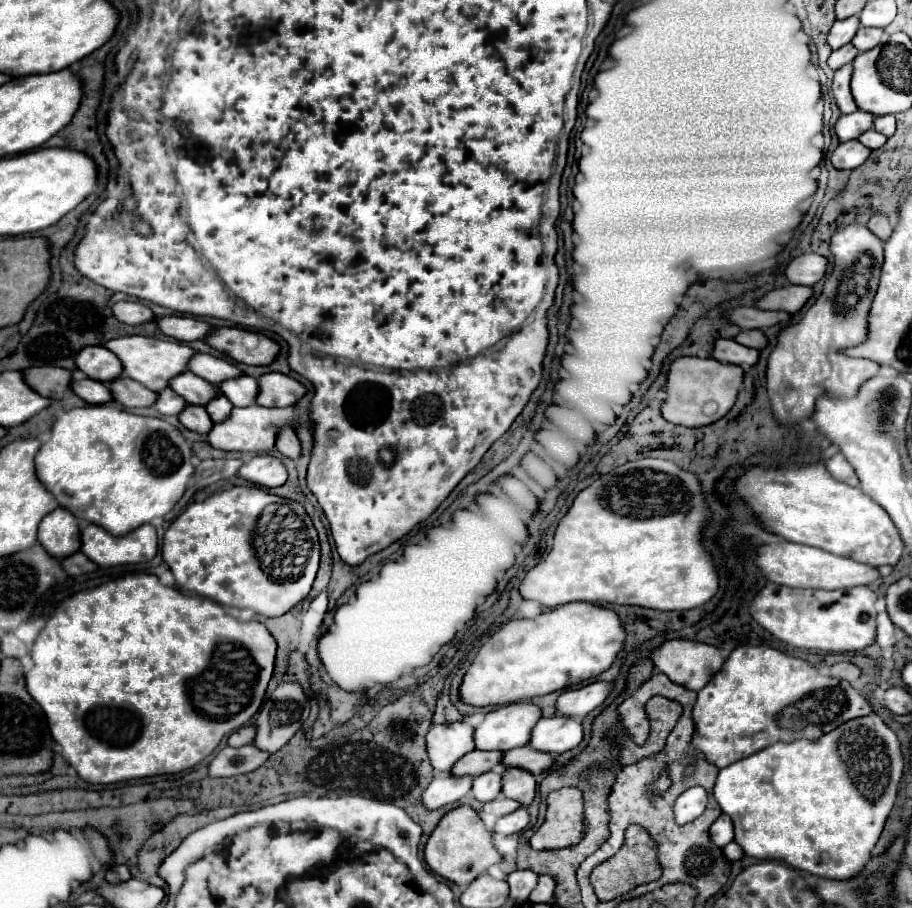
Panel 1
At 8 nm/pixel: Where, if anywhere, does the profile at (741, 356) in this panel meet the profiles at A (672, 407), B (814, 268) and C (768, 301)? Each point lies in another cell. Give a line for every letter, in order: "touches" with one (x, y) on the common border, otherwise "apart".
A: touches (727, 362)
B: apart
C: apart

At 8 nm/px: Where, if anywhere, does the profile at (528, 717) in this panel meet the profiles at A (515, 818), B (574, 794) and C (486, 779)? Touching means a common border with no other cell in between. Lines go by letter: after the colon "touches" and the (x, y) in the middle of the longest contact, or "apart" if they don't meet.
A: apart
B: apart
C: apart

